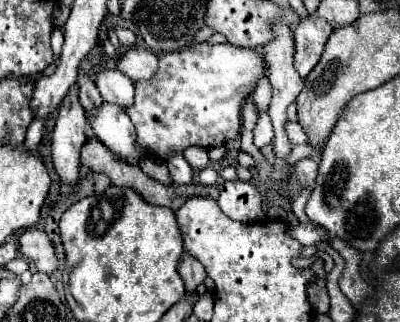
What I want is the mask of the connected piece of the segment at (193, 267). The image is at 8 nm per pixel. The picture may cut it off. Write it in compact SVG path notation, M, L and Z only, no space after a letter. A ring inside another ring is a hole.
M188 251L182 253L178 271L186 283L186 291L196 291L196 287L206 279L206 271L204 271L202 263L196 257L192 257Z

